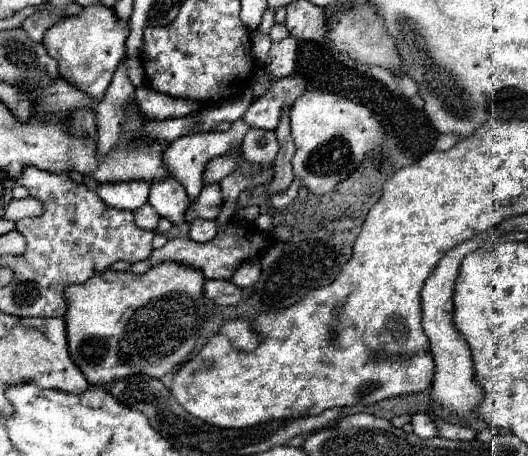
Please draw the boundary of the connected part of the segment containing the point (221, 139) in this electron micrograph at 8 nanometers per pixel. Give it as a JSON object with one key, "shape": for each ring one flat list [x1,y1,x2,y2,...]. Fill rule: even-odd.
{"shape":[[235,120,227,132,197,132,197,134,189,134,189,136,181,136,181,138,173,140,173,144,165,152,165,162,169,166,171,176,177,178,185,186,191,202,195,202,201,192,201,170,205,170,205,164,209,160,213,160,215,156,221,156,227,150,239,146,243,142,243,136,247,134,247,130,249,130,247,122]]}

